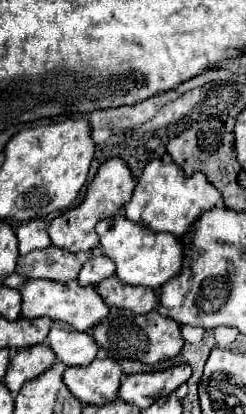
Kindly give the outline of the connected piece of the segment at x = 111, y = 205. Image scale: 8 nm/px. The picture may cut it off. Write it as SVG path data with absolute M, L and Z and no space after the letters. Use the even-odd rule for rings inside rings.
M111 158L107 162L101 164L101 168L97 170L93 182L89 184L87 188L87 194L85 194L85 200L77 206L77 208L71 208L67 212L63 212L61 216L57 216L51 224L49 224L49 238L51 238L51 244L55 248L65 248L69 252L85 252L85 250L93 250L97 244L99 244L99 236L95 232L95 224L103 218L109 218L109 216L115 216L121 212L121 208L125 206L125 202L131 200L131 194L133 194L133 188L135 188L135 182L133 182L133 176L129 172L129 168L125 166L123 160L119 158ZM71 246L85 246L85 250L79 250L79 248L71 248Z

